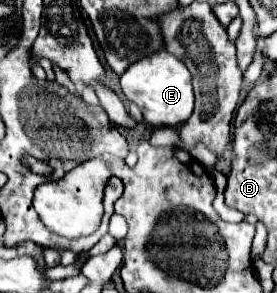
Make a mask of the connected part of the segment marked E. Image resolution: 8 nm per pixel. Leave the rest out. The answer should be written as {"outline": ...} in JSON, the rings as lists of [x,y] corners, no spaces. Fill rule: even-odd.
{"outline":[[[160,49],[132,63],[120,77],[120,85],[126,99],[134,101],[140,107],[144,121],[154,127],[178,127],[192,115],[194,109],[192,75],[188,67],[184,67],[184,63],[170,55],[166,49]]]}

